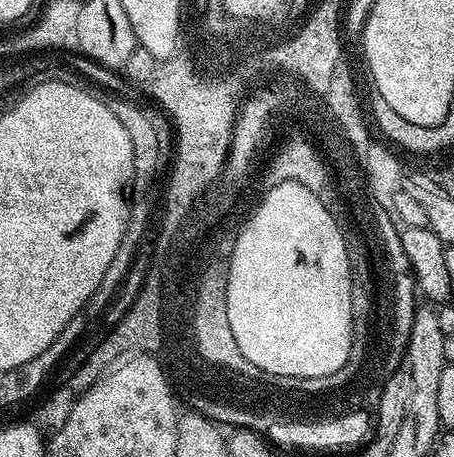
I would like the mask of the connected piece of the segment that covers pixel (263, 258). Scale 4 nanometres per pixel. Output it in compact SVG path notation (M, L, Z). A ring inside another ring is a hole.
M287 181L281 182L279 185L270 185L266 191L268 192L264 194L263 201L261 201L256 208L254 205L253 211L246 217L245 223L242 225L241 229L239 229L239 235L233 246L231 260L228 262L227 289L229 290L230 329L233 330L233 336L237 340L237 346L241 348L241 353L245 354L246 358L249 358L250 362L253 362L253 365L259 367L263 371L267 371L269 374L281 374L282 376L292 376L293 378L319 378L321 375L333 375L335 371L341 370L342 367L345 366L345 362L349 358L351 332L354 330L354 320L350 304L349 270L347 268L347 260L343 260L343 244L339 244L339 231L335 229L335 224L331 223L331 215L328 210L325 210L325 206L322 205L321 199L317 198L317 196L313 194L313 191L307 189L305 185L299 185L296 181Z

